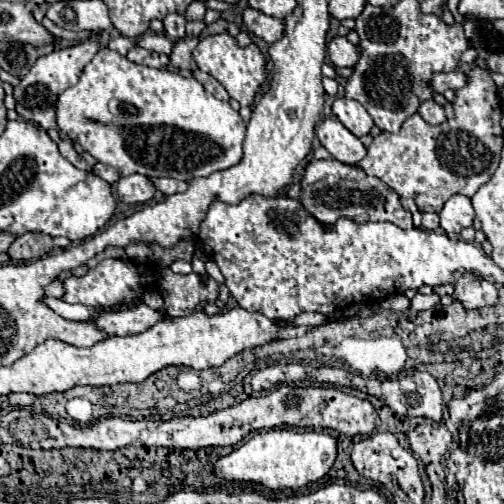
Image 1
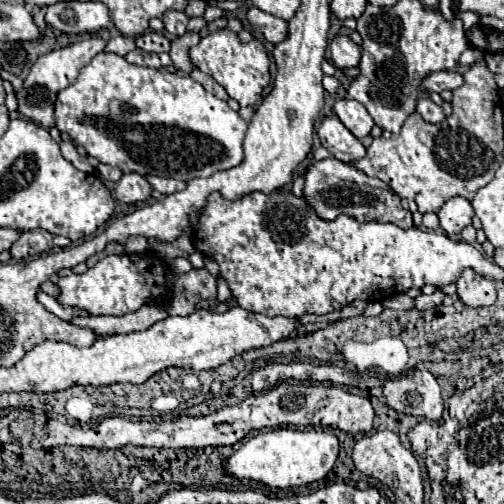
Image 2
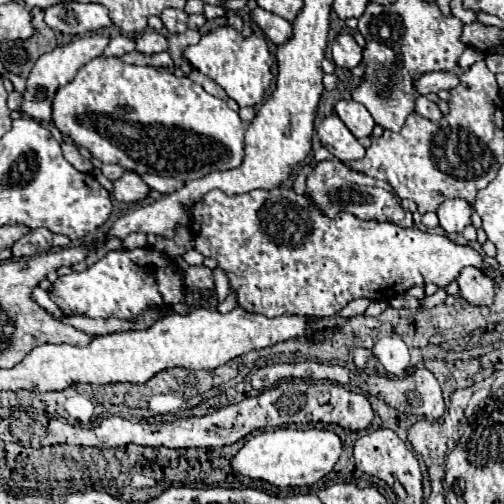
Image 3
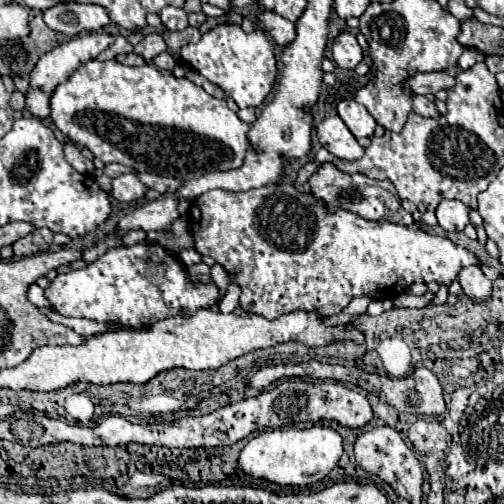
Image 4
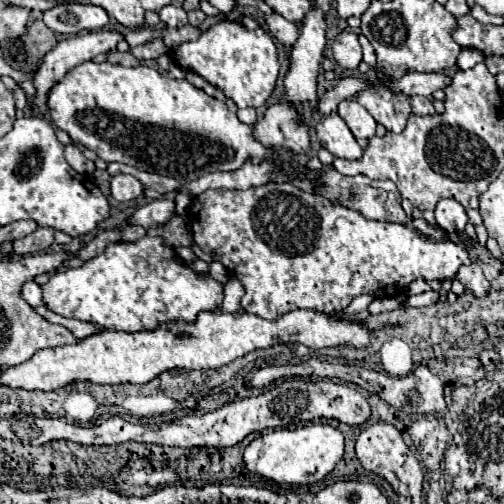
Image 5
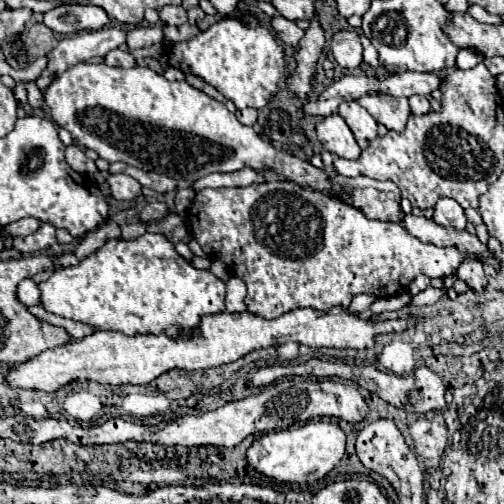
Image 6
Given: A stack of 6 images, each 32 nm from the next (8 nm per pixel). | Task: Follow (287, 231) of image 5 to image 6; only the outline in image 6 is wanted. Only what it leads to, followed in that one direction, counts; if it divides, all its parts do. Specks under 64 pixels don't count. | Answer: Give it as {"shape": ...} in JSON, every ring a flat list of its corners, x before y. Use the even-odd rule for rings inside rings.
{"shape":[[264,182,248,188,206,188,196,194,186,224,208,256,222,260,234,276,244,280,248,288,244,298,246,310,266,320,278,318,296,308,346,308,358,294,374,294,376,298,396,296,406,292,416,276,446,278,468,260,468,256,456,246,422,242,400,224,370,220,360,210,318,190,304,190,296,182]]}

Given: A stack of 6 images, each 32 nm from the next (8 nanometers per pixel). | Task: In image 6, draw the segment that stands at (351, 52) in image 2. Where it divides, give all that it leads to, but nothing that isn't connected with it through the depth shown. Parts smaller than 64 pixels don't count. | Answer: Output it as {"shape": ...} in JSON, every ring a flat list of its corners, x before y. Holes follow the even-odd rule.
{"shape":[[342,30,332,36,332,54,342,68,358,68,362,62,360,36,354,30]]}

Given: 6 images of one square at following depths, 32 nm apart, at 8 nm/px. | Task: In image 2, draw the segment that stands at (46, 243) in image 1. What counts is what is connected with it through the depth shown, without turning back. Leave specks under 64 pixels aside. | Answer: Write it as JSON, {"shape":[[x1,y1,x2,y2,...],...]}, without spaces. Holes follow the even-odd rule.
{"shape":[[24,232,10,248,10,254,14,260,26,260,36,258,40,254,46,254,52,248,52,236,48,232]]}

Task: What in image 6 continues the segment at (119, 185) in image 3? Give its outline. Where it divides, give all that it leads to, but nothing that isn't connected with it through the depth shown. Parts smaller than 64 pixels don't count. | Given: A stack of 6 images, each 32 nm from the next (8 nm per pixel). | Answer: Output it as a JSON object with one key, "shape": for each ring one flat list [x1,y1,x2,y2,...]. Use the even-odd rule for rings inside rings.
{"shape":[[112,174,108,178,108,184,112,190,112,198,116,200,132,200,140,194,140,182,128,174]]}

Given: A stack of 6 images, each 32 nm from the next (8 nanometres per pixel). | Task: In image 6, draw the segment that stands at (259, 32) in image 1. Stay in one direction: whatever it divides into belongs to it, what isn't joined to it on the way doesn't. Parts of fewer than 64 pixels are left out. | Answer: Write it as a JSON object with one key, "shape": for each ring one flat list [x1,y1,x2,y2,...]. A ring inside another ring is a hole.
{"shape":[[274,16,270,20,270,30,276,34,276,38,280,38,288,46,296,46,300,42,300,36,304,36,302,28,298,28,294,22,290,22,282,16]]}

